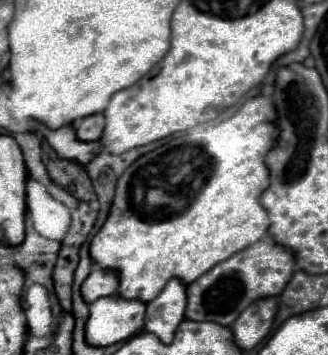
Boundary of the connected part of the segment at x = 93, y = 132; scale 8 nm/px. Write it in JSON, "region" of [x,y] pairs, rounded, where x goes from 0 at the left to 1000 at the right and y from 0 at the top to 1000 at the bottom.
{"region":[[[290,318],[290,324],[271,324],[271,330],[247,330],[223,346],[223,358],[229,358],[235,386],[247,397],[296,397],[314,375],[314,358],[320,358],[320,324]]]}

